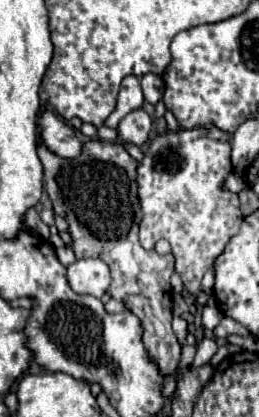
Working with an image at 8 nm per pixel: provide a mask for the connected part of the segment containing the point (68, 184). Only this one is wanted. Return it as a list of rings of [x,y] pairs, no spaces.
[[[89,140],[83,144],[83,150],[77,158],[59,158],[49,152],[43,144],[37,146],[39,160],[45,170],[45,190],[53,202],[53,208],[59,216],[69,222],[69,234],[73,238],[73,252],[77,258],[101,258],[111,270],[111,286],[107,294],[125,304],[125,310],[133,312],[143,326],[142,342],[145,350],[157,364],[161,364],[161,372],[171,374],[181,356],[181,346],[171,330],[171,286],[169,278],[173,272],[173,256],[161,256],[155,250],[145,250],[139,244],[139,224],[141,224],[141,204],[139,204],[139,186],[137,186],[137,166],[139,162],[129,156],[129,152],[115,142]]]

